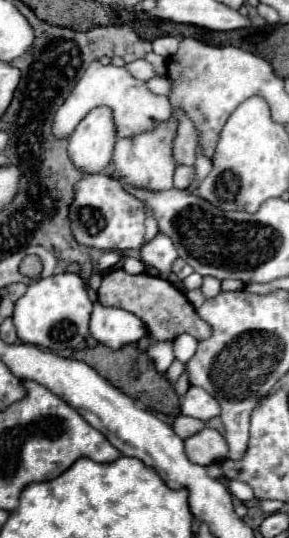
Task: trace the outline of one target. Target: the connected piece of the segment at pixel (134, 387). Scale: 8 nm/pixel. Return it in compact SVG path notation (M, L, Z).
M96 345L94 349L76 351L72 355L72 359L84 361L86 365L92 365L92 369L96 369L104 379L108 379L118 391L140 401L144 407L152 409L154 413L164 413L164 415L178 415L180 413L180 401L176 397L174 387L168 383L166 377L162 377L154 371L152 361L148 357L144 357L144 353L136 349L136 345L128 345L122 351L112 351L104 345Z

